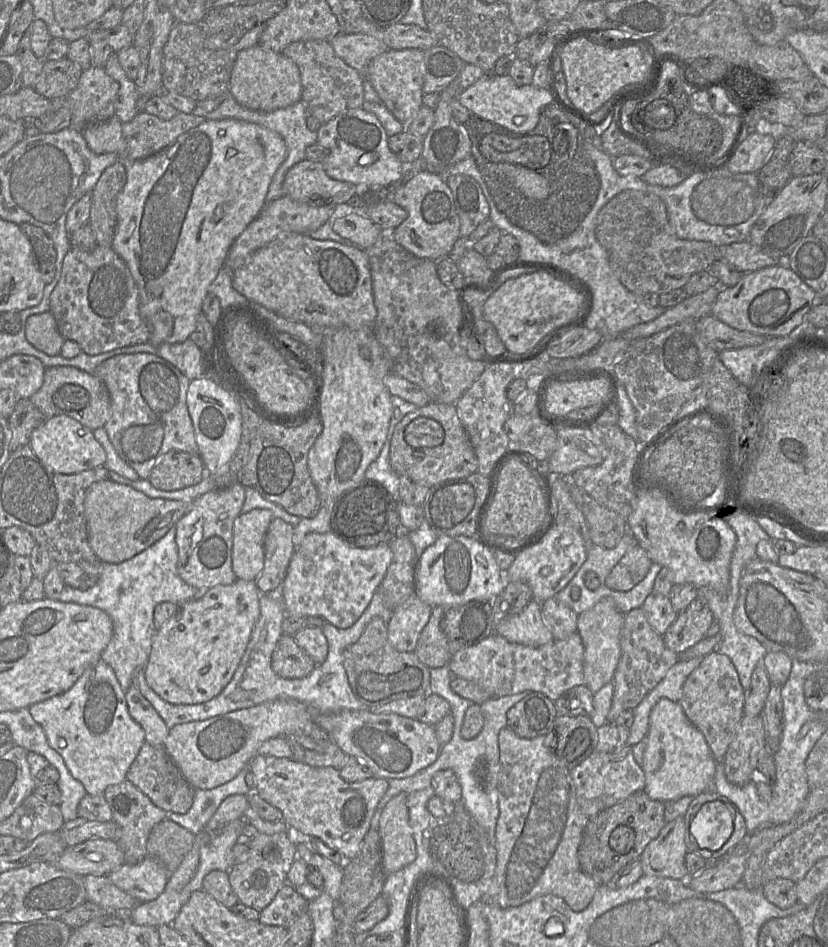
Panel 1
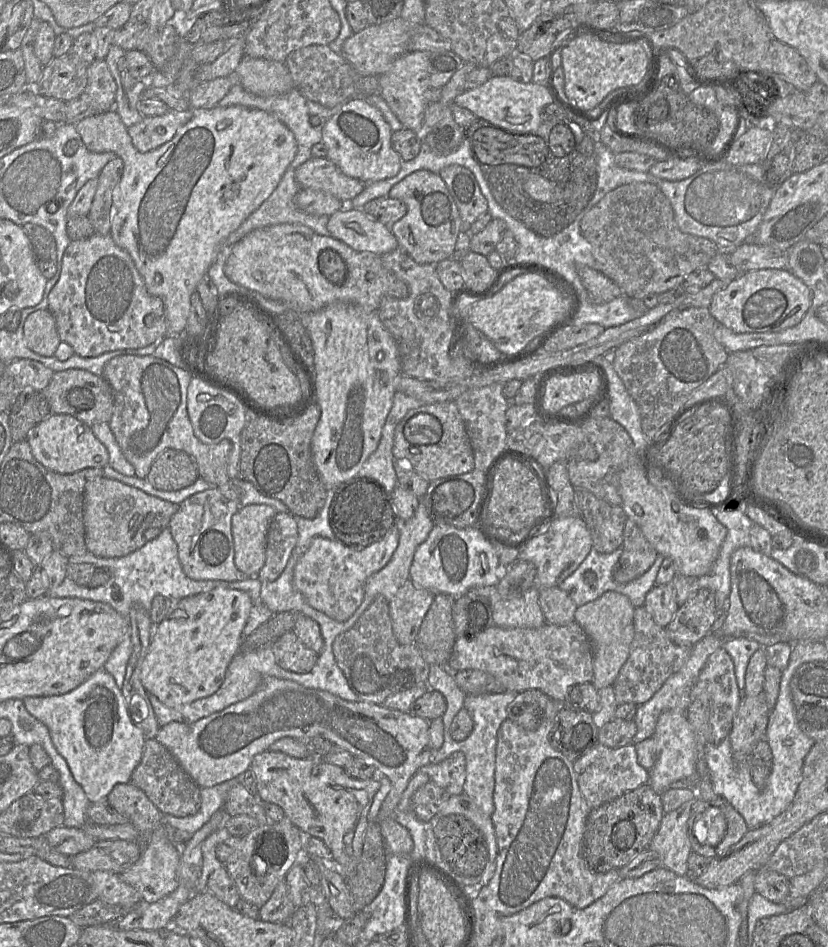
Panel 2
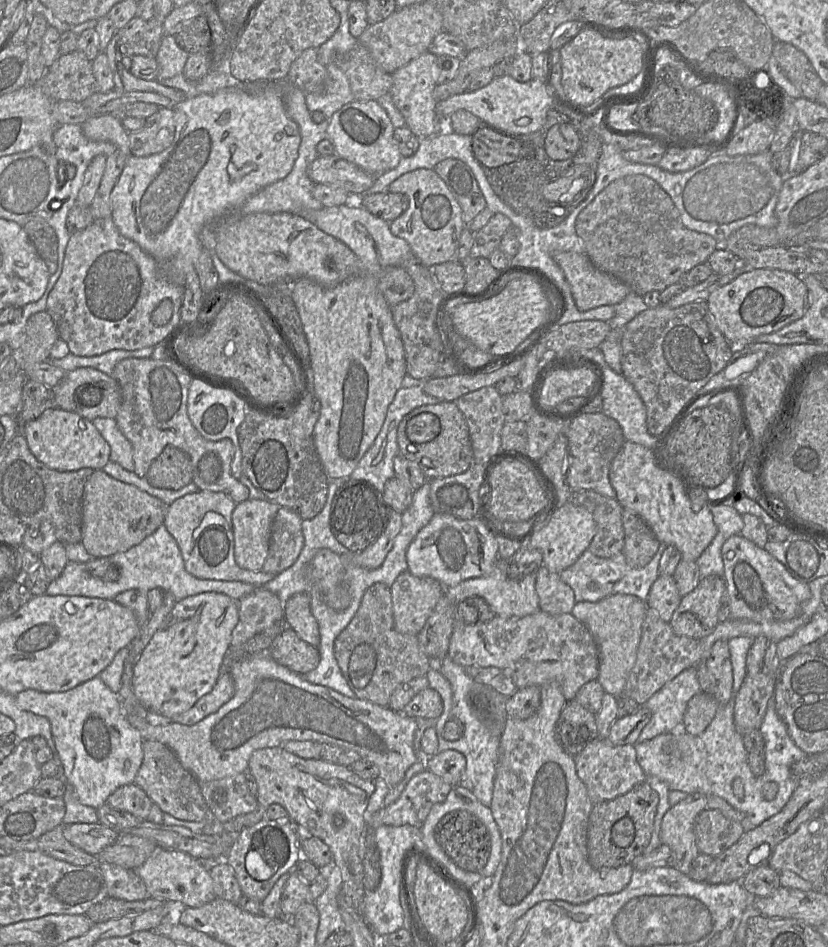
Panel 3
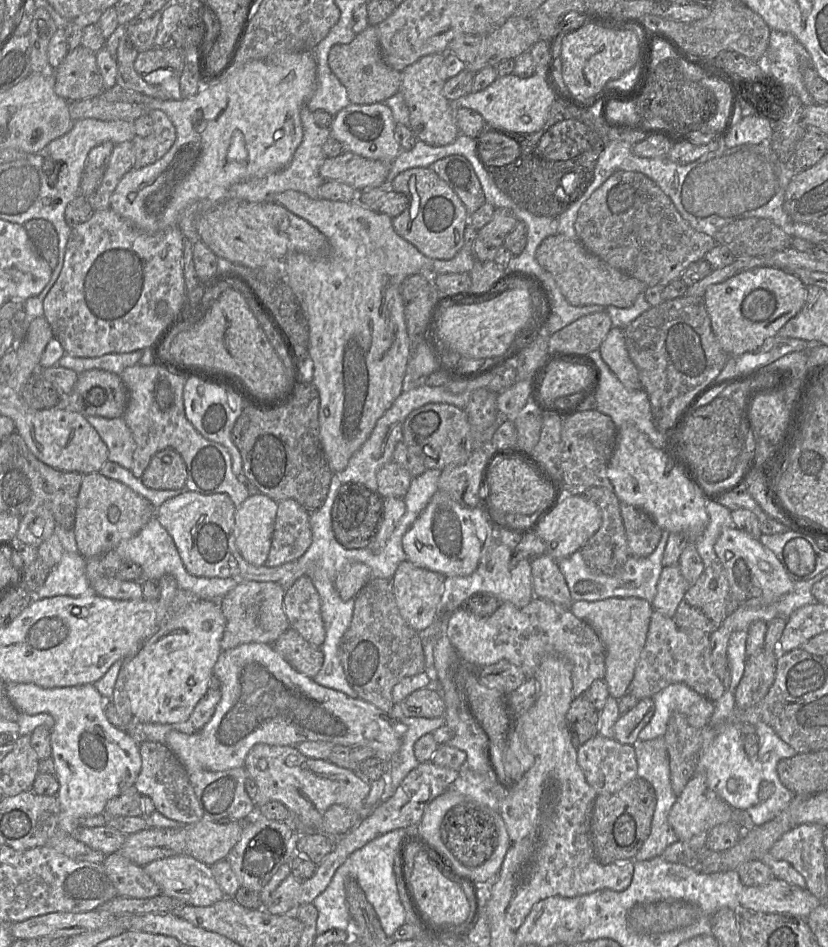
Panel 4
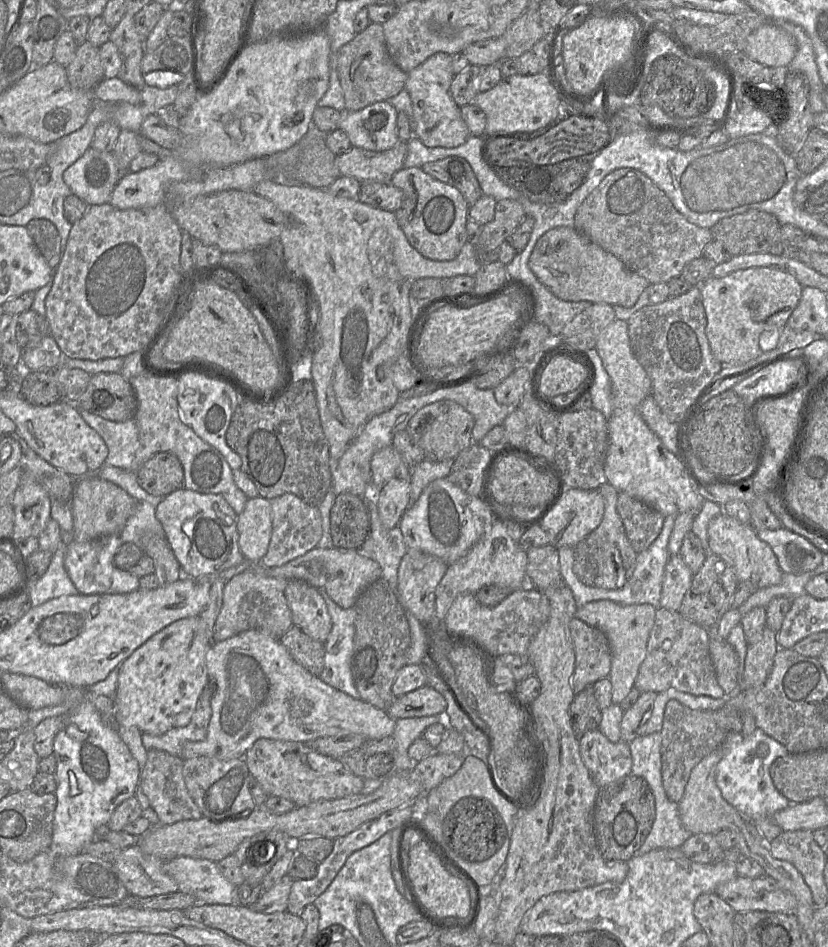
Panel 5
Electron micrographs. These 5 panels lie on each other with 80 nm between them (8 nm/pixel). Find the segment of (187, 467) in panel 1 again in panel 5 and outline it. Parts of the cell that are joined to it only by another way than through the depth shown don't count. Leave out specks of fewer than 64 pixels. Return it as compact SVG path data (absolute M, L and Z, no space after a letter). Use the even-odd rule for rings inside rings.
M158 452L136 472L139 485L150 495L165 497L184 487L184 471L171 452Z

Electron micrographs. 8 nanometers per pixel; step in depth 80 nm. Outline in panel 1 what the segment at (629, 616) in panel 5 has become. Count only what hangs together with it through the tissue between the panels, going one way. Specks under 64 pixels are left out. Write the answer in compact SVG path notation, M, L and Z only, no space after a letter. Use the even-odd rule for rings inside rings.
M603 598L593 608L582 612L577 617L577 631L584 645L584 685L593 694L605 684L613 682L614 672L621 656L619 635L624 618L625 614L616 607L612 598Z

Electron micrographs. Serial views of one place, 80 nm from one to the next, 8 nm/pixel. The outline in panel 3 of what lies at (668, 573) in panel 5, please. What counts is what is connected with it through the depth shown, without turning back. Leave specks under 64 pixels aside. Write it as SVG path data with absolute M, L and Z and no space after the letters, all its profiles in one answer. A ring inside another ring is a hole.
M659 575L648 594L647 606L669 623L682 597L672 575Z

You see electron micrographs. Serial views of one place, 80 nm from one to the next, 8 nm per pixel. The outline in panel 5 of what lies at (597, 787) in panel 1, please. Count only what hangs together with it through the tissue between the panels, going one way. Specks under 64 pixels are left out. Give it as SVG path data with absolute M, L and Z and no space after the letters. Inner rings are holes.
M599 730L579 738L580 755L598 788L631 774L632 756L627 742L613 743Z

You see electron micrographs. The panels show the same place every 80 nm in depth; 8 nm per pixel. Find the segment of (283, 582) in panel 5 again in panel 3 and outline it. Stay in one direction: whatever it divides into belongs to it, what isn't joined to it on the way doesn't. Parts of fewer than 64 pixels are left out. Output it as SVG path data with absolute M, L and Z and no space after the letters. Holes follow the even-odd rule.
M256 587L252 593L239 599L238 607L239 621L232 631L230 647L240 646L275 623L284 621L284 609L278 596L263 587Z

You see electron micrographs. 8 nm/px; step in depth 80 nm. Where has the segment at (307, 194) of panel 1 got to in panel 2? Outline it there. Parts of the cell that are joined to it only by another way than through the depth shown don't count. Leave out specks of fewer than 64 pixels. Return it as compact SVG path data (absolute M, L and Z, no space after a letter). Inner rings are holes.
M311 157L295 170L295 180L301 189L321 190L341 201L351 201L366 183L349 177L326 157Z

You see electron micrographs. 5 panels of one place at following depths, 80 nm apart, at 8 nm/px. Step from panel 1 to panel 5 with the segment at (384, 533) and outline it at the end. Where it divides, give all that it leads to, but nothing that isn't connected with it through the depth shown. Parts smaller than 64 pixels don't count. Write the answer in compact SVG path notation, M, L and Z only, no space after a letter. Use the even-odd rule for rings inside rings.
M341 493L330 511L330 533L334 548L359 549L370 534L370 517L362 498Z

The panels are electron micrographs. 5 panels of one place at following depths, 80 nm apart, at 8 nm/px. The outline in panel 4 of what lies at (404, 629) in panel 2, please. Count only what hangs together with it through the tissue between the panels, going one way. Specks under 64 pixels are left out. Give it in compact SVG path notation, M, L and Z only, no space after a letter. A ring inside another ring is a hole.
M405 559L392 578L393 593L402 618L418 633L431 626L437 619L437 608L443 593L446 576L418 567Z

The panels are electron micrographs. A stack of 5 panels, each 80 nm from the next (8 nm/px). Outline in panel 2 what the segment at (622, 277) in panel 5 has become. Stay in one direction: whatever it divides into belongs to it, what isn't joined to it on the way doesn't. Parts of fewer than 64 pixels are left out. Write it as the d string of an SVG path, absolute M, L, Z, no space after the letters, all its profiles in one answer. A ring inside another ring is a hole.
M579 267L578 275L589 300L595 305L607 303L623 295L619 286L596 269Z

